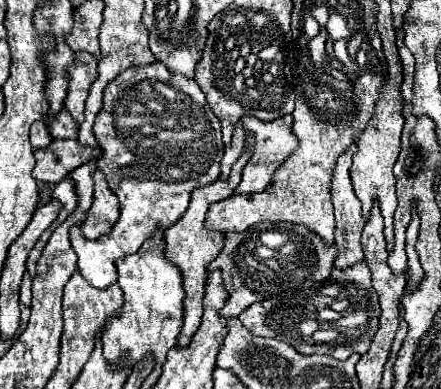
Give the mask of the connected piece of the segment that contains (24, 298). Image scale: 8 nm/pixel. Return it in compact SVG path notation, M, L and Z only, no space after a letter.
M24 274L19 295L19 308L20 312L22 312L22 326L20 326L20 332L26 328L26 322L28 322L28 316L30 316L30 284L32 284L32 278L30 278L28 274Z

